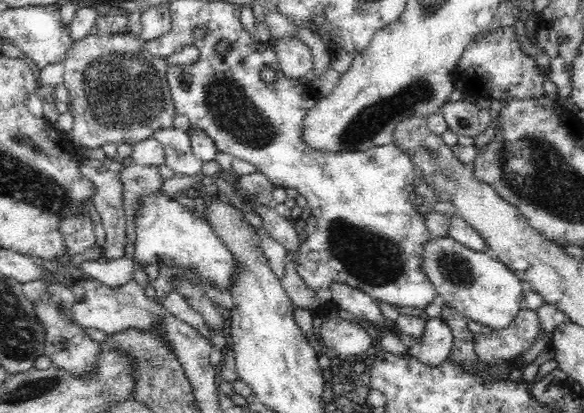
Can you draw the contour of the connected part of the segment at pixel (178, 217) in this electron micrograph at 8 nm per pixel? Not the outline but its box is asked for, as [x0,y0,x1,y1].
[134,194,237,291]

